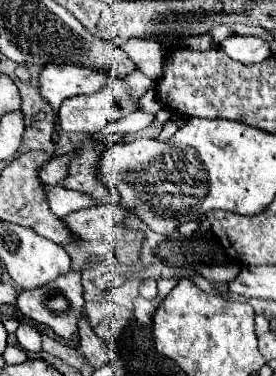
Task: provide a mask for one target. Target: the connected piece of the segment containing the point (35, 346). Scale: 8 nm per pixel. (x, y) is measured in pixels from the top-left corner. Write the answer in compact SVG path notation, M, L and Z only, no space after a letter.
M20 326L16 330L16 338L20 342L20 346L26 350L26 352L40 352L40 334L36 328L32 326Z

